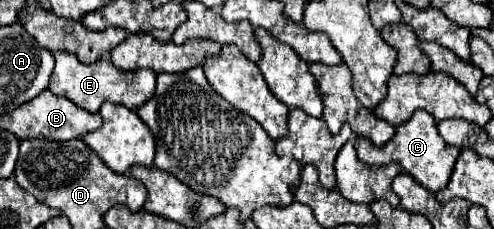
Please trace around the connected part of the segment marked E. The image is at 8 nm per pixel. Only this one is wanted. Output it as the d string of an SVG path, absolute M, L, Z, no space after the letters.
M55 52L55 70L51 74L49 90L53 94L71 98L77 106L89 112L99 112L103 102L115 102L115 104L123 104L127 108L137 110L139 106L143 106L147 100L153 98L155 80L157 80L157 74L149 68L137 70L137 72L125 72L113 66L113 62L107 58L105 60L101 58L101 62L93 62L93 64L81 64L75 54Z

